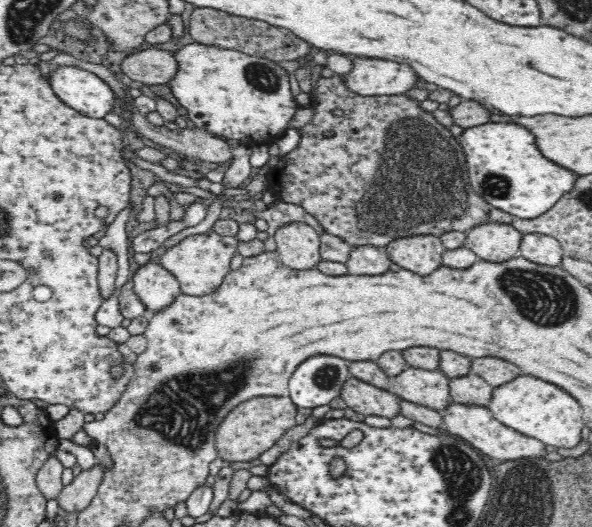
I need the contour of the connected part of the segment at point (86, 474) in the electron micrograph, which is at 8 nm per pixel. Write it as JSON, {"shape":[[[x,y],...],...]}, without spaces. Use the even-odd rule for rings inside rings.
{"shape":[[[97,463],[83,469],[59,492],[57,501],[65,511],[83,511],[95,497],[98,487],[105,479],[105,468]]]}

